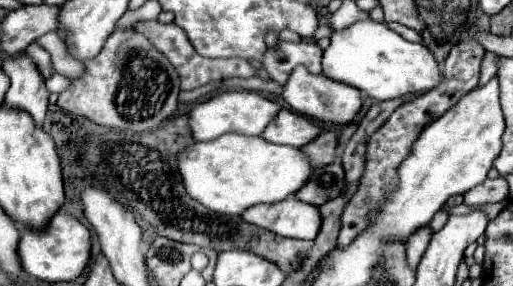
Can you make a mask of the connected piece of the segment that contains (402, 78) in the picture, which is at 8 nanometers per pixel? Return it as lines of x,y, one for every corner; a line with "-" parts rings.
362,20
342,32
334,32
322,56
322,70
328,78
366,92
374,100
392,100
406,94
434,90
444,74
440,62
422,44
408,42
384,22

